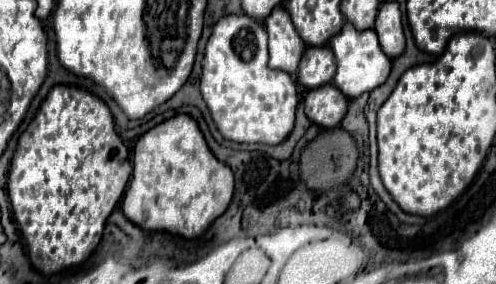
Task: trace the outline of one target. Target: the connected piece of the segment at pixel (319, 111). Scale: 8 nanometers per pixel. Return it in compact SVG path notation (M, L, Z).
M333 84L319 86L305 96L305 114L311 122L323 128L335 128L347 112L347 98Z

